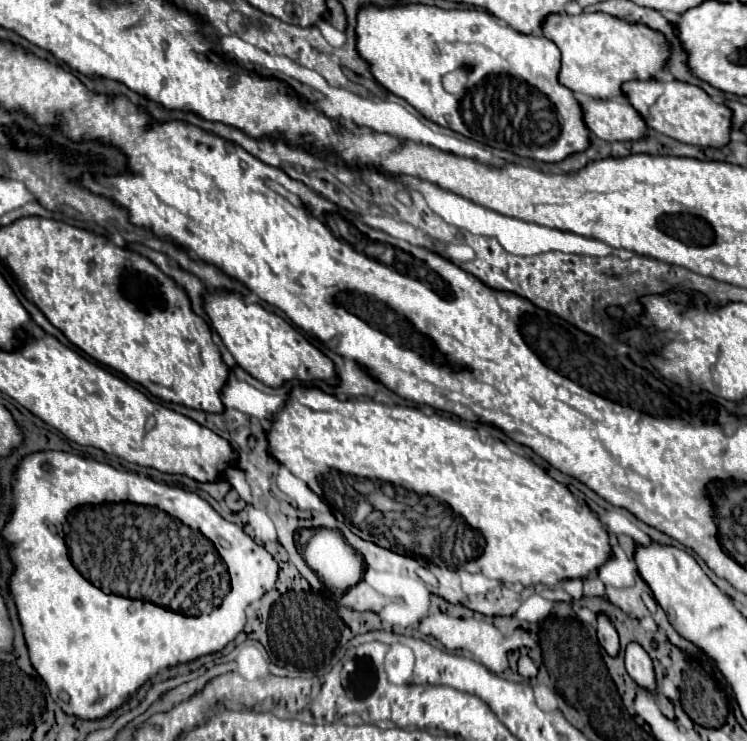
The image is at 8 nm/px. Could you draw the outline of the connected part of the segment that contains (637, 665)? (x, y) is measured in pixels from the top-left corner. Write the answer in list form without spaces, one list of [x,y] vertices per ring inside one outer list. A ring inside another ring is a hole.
[[[628,643],[626,651],[624,651],[624,663],[626,663],[626,671],[628,675],[644,689],[654,691],[656,681],[654,681],[654,667],[652,667],[652,659],[648,657],[648,653],[644,651],[644,647],[640,643]]]

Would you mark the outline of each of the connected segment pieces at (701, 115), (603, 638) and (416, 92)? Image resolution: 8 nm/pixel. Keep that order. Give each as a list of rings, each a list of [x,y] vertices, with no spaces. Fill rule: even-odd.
[[[657,74],[650,81],[622,83],[622,93],[650,129],[668,135],[680,143],[698,147],[722,147],[730,139],[730,109],[722,103],[714,103],[706,95],[706,91],[696,85],[682,81],[658,81]]]
[[[598,613],[598,641],[606,649],[608,655],[616,655],[620,645],[618,645],[618,633],[614,625],[610,623],[606,613]]]
[[[422,3],[398,7],[364,5],[358,9],[356,17],[356,49],[382,87],[406,99],[426,119],[464,137],[546,163],[562,161],[588,147],[588,129],[582,123],[582,109],[572,91],[562,87],[556,79],[560,69],[558,47],[542,35],[518,33],[482,9],[440,9]],[[456,69],[468,75],[468,83],[464,93],[450,95],[442,87],[442,77]]]

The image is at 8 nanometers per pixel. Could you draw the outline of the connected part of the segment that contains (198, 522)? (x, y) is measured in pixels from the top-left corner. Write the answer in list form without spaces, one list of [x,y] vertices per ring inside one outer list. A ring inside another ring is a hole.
[[[40,451],[26,455],[16,471],[14,481],[14,499],[16,509],[12,519],[6,523],[2,535],[10,545],[10,557],[16,565],[16,571],[10,579],[10,589],[16,597],[18,617],[24,629],[24,639],[30,651],[30,661],[42,681],[48,685],[52,699],[66,715],[78,719],[94,721],[104,719],[112,711],[120,709],[136,691],[162,669],[170,669],[180,663],[196,661],[204,655],[222,651],[236,635],[244,629],[244,611],[252,601],[258,601],[266,591],[270,591],[278,579],[276,559],[262,547],[252,541],[238,525],[222,519],[218,511],[212,509],[208,501],[200,495],[186,491],[182,487],[172,487],[158,483],[150,477],[140,477],[130,471],[118,471],[106,463],[84,459],[64,451]],[[100,503],[136,503],[156,507],[172,517],[182,519],[188,527],[194,527],[206,535],[220,557],[224,559],[230,573],[230,593],[224,597],[222,605],[216,607],[210,615],[186,617],[164,607],[154,607],[154,603],[138,603],[138,599],[122,599],[120,595],[106,595],[102,589],[94,587],[82,575],[78,575],[72,559],[68,555],[63,523],[74,508],[83,504]]]

